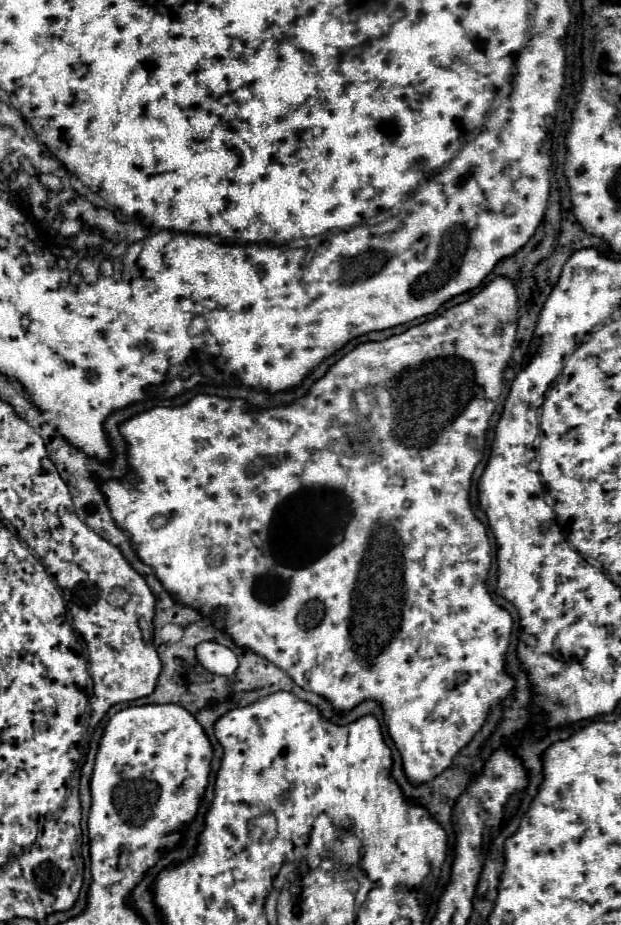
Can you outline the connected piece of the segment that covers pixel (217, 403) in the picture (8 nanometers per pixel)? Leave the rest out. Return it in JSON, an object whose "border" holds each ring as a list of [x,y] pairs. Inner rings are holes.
{"border":[[[495,278],[467,302],[445,310],[433,320],[383,342],[359,344],[335,362],[329,372],[311,386],[305,398],[295,400],[291,406],[249,414],[243,400],[199,394],[185,406],[155,406],[141,412],[121,424],[121,434],[129,442],[131,474],[123,480],[101,484],[113,520],[131,534],[139,558],[155,570],[161,584],[179,602],[203,614],[223,608],[227,632],[231,632],[239,646],[251,648],[255,654],[271,660],[285,670],[297,686],[327,698],[339,714],[353,710],[365,700],[379,702],[389,736],[403,758],[403,772],[411,784],[425,784],[439,776],[451,764],[459,748],[483,726],[489,708],[513,690],[513,678],[503,672],[511,614],[499,608],[487,594],[485,578],[491,566],[489,540],[487,530],[471,512],[469,488],[473,470],[483,458],[485,430],[503,388],[503,368],[513,352],[519,318],[517,302],[519,296],[513,282]],[[253,536],[259,536],[259,546],[253,542]]]}

